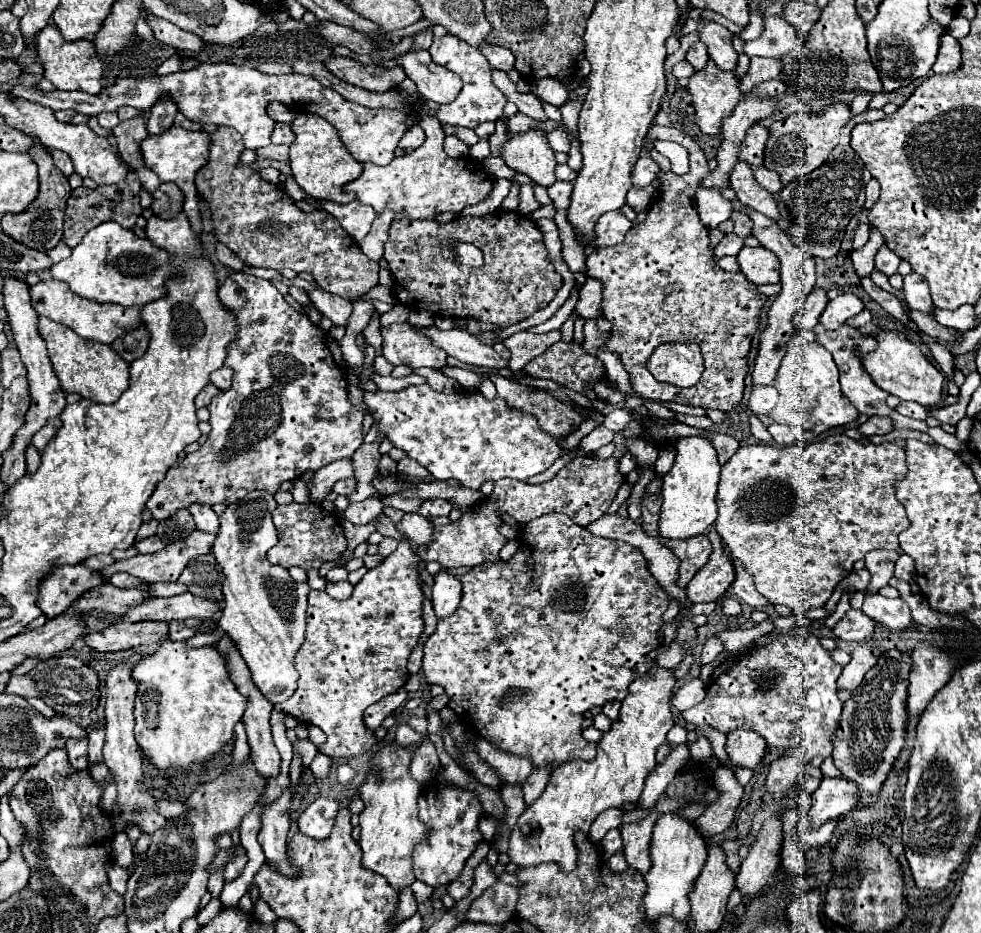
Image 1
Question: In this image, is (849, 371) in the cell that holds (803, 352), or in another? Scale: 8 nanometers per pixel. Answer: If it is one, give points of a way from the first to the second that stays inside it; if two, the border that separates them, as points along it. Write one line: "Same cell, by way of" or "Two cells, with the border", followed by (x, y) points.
Two cells, with the border (817, 342), (832, 353), (839, 369), (839, 382), (842, 393), (861, 414)

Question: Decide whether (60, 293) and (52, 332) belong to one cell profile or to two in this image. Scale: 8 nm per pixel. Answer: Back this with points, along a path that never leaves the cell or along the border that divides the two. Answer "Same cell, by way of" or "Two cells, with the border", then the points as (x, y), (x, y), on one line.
Two cells, with the border (39, 316), (48, 317), (48, 319), (52, 319), (56, 323), (66, 325), (66, 327), (72, 329), (74, 333), (84, 337), (84, 339), (111, 344)

